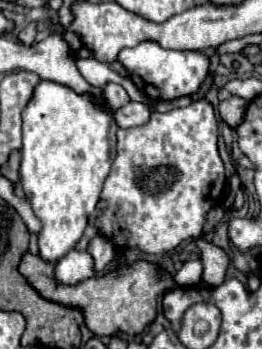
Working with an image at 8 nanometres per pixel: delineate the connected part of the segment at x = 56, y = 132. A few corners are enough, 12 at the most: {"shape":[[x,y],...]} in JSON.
{"shape":[[42,81],[20,181],[38,255],[80,241],[116,157],[114,119]]}

